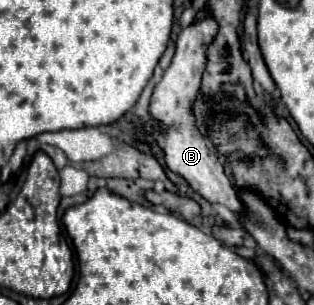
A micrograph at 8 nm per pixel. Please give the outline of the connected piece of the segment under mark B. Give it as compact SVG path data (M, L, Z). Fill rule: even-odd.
M212 17L202 19L198 23L192 23L190 27L180 31L180 35L176 39L176 53L172 57L172 63L164 71L160 83L152 91L150 115L162 127L160 133L166 139L164 159L166 159L168 169L178 173L180 177L184 177L186 183L196 193L200 193L206 201L222 203L230 211L240 213L242 211L242 203L238 199L238 191L232 185L232 181L228 179L228 175L224 171L224 165L220 163L216 151L212 149L212 145L198 131L196 115L192 111L196 95L198 95L198 89L200 89L202 71L206 67L206 43L210 43L210 39L214 39L216 33L218 33L218 23Z

